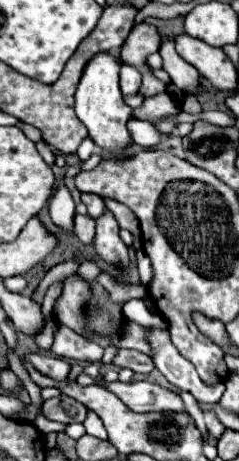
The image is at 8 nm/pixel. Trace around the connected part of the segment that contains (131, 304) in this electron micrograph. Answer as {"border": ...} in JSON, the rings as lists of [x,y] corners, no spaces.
{"border":[[[131,299],[123,305],[123,315],[143,327],[159,327],[159,329],[169,329],[169,323],[163,315],[155,313],[151,315],[151,311],[145,307],[145,303],[141,299]]]}

